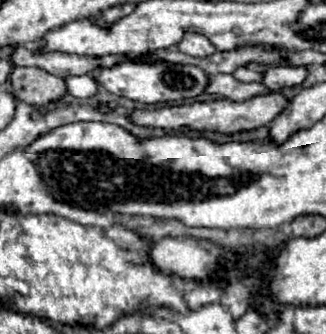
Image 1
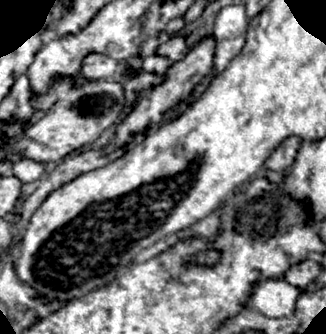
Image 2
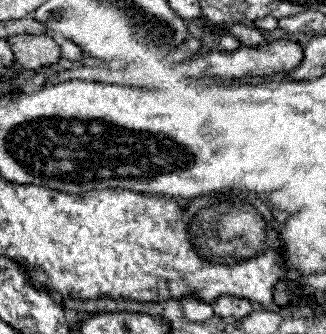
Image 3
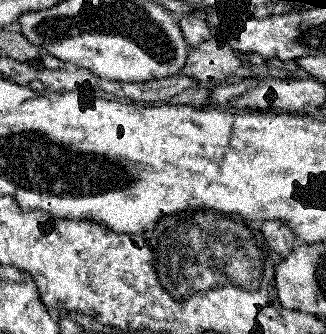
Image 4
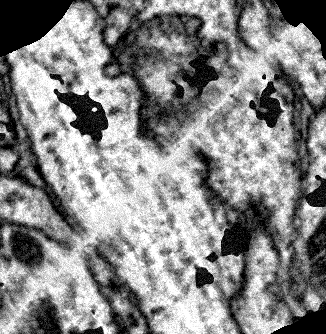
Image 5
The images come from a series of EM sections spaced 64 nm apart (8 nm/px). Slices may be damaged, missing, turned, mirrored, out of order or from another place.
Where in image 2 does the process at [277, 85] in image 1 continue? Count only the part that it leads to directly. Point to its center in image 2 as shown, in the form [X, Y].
[177, 48]

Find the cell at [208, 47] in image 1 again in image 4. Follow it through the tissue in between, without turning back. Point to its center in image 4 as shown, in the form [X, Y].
[196, 29]

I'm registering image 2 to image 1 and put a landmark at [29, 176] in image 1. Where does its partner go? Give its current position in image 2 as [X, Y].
[29, 287]

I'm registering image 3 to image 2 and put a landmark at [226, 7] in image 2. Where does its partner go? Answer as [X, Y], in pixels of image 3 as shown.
[324, 39]

